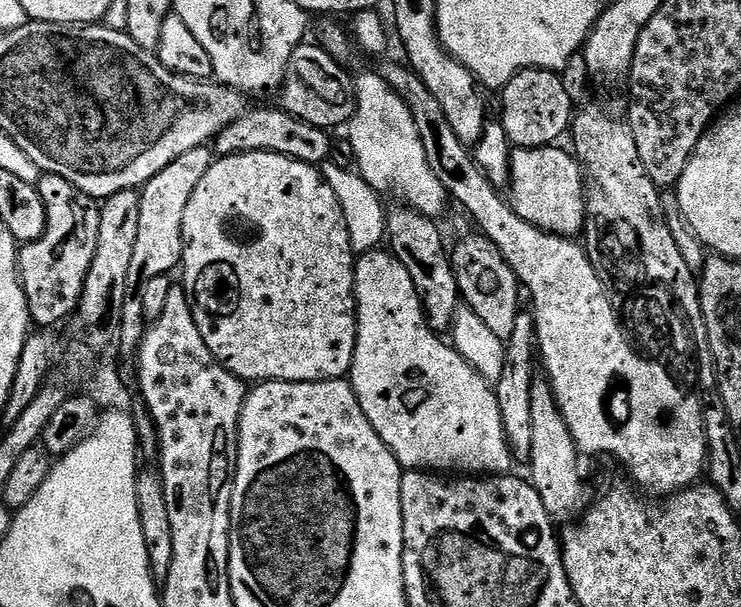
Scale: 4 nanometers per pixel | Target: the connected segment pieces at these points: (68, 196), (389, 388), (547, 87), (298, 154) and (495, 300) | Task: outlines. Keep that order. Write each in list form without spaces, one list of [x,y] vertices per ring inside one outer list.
[[[43,173],[38,187],[46,208],[46,230],[42,234],[42,238],[23,245],[19,249],[18,263],[20,281],[32,315],[32,324],[40,330],[52,330],[55,329],[55,324],[62,323],[67,316],[69,319],[80,305],[82,290],[86,286],[86,274],[90,274],[90,264],[94,262],[94,254],[98,250],[101,205],[82,190],[78,190],[78,186],[66,182],[66,178],[62,178],[58,174]]]
[[[375,250],[361,255],[356,262],[356,349],[352,359],[350,383],[366,418],[370,418],[370,426],[386,442],[386,446],[394,454],[394,458],[404,470],[431,470],[436,474],[508,474],[513,471],[512,451],[506,442],[506,434],[502,430],[502,414],[498,414],[498,402],[493,385],[483,380],[471,366],[456,353],[451,343],[444,344],[439,335],[433,332],[424,316],[424,307],[420,301],[418,290],[414,290],[414,282],[410,282],[410,274],[406,274],[406,266],[398,262],[391,251]]]
[[[530,68],[526,71],[517,72],[515,78],[507,84],[501,91],[502,113],[500,119],[503,122],[503,128],[507,132],[509,143],[518,148],[542,148],[557,143],[557,140],[563,133],[564,135],[571,127],[571,121],[574,115],[572,108],[572,98],[562,82],[563,77],[559,73],[546,71],[541,68]]]
[[[256,108],[245,111],[230,126],[226,126],[214,139],[214,152],[217,157],[237,156],[247,152],[273,152],[298,162],[320,166],[331,157],[334,145],[327,131],[313,124],[307,124],[276,108]]]
[[[473,234],[465,240],[458,241],[456,248],[454,244],[450,255],[461,301],[470,310],[474,310],[478,318],[482,318],[485,326],[498,339],[507,342],[510,334],[514,334],[514,322],[522,310],[522,304],[520,304],[522,285],[512,267],[506,262],[506,258],[502,258],[502,250],[498,250],[498,246],[490,242],[490,238]]]

